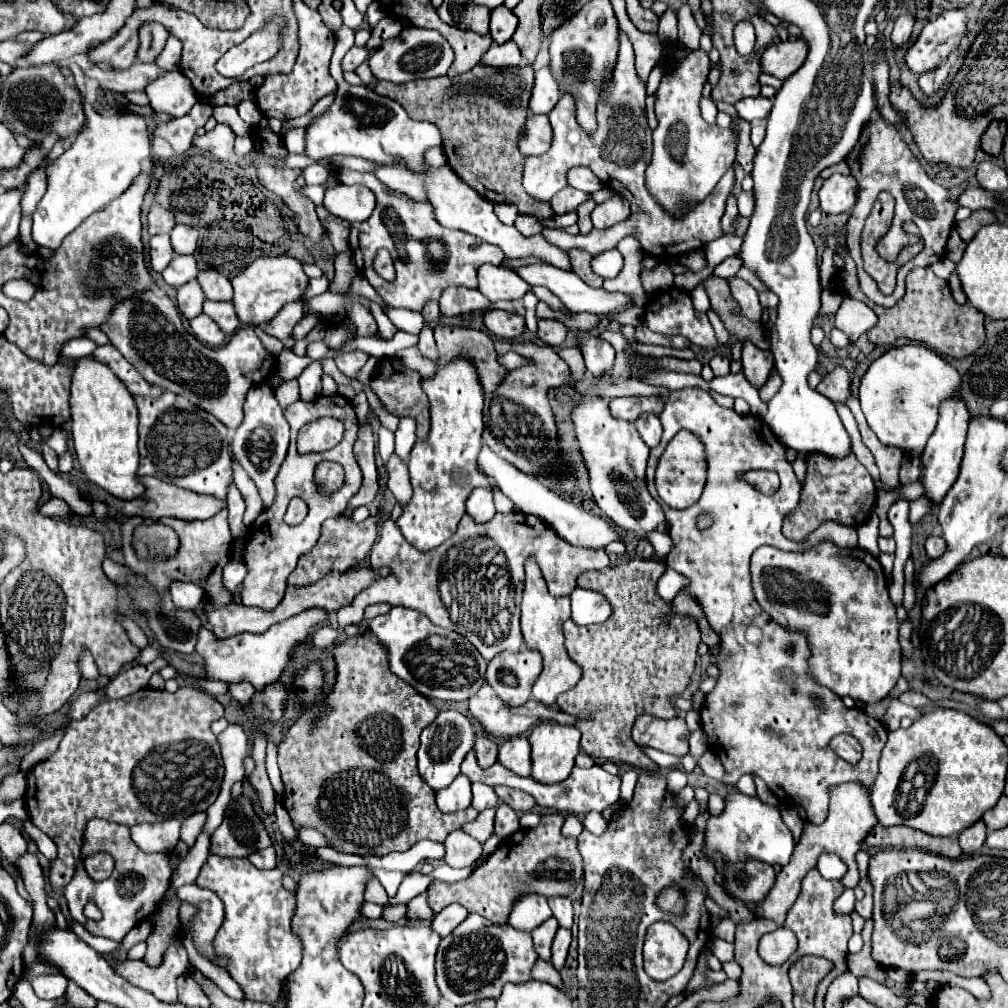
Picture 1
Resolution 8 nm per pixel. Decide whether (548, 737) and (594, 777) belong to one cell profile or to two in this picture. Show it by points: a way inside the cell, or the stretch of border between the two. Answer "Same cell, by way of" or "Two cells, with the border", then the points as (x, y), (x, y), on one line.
Two cells, with the border (530, 777), (541, 784), (553, 785), (564, 782), (568, 775), (571, 775), (575, 765)

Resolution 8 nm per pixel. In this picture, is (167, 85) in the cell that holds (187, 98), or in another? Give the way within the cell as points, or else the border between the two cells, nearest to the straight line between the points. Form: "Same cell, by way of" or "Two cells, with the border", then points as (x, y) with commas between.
Same cell, by way of (179, 90)

